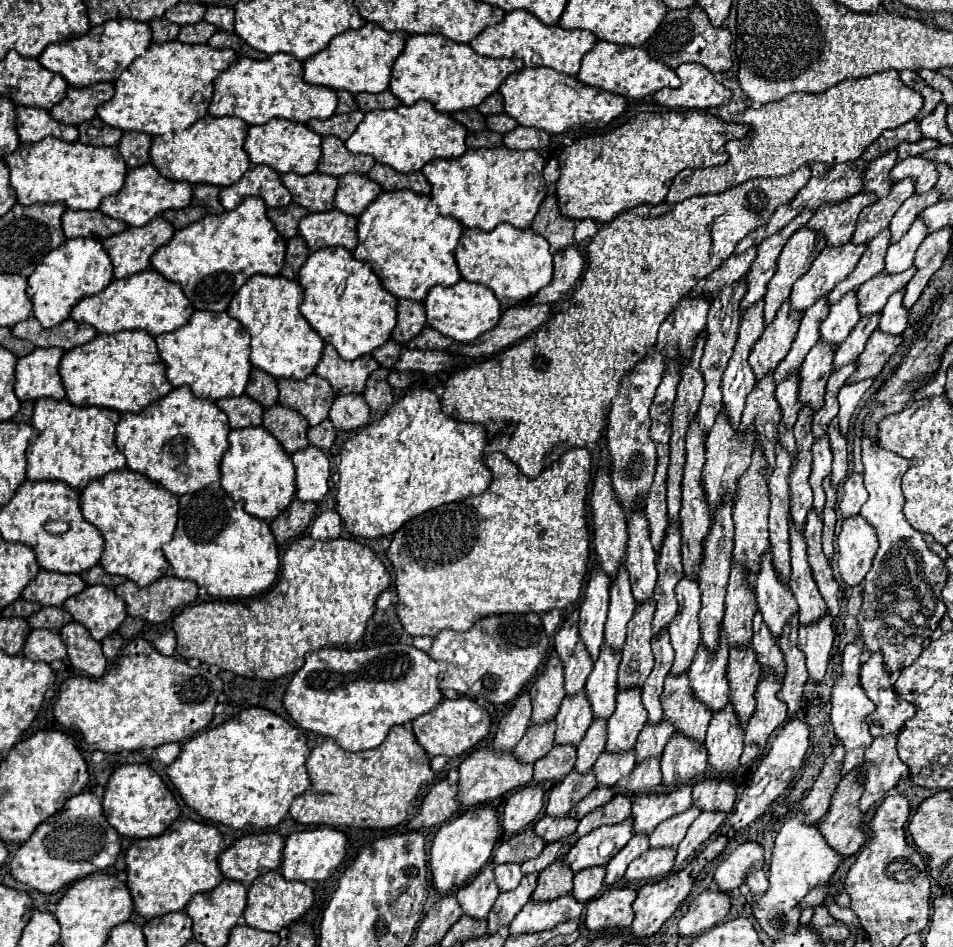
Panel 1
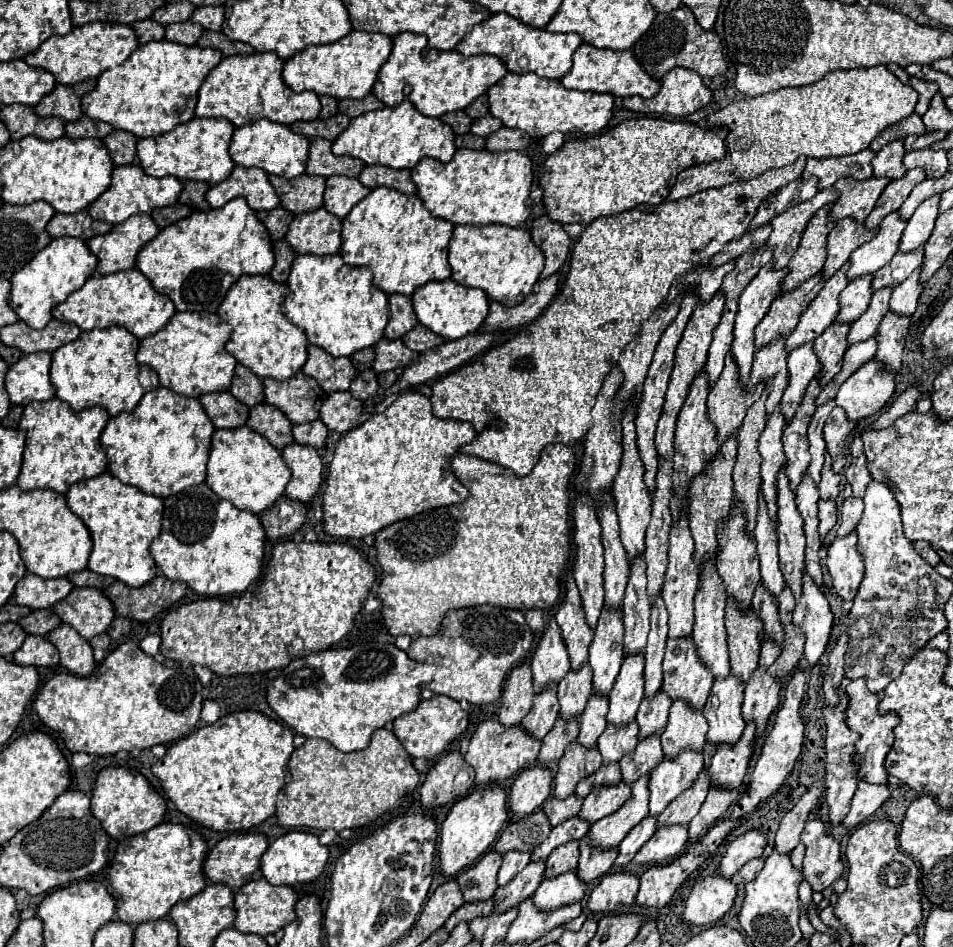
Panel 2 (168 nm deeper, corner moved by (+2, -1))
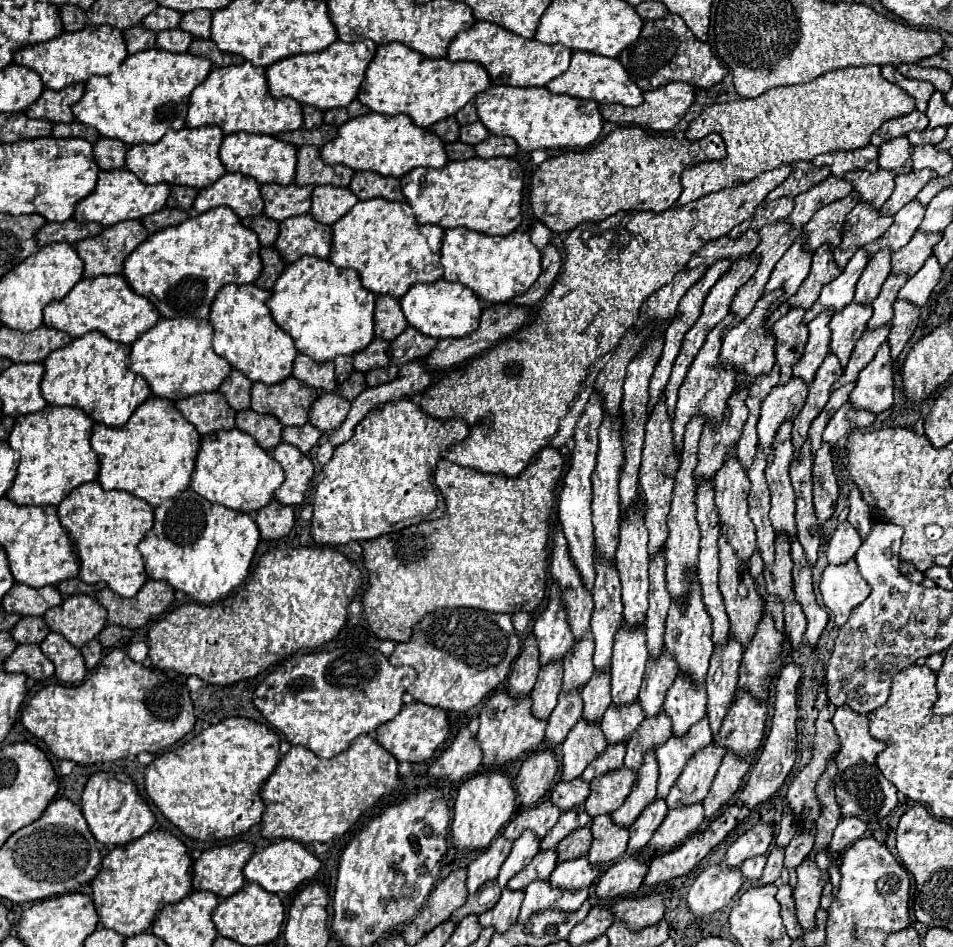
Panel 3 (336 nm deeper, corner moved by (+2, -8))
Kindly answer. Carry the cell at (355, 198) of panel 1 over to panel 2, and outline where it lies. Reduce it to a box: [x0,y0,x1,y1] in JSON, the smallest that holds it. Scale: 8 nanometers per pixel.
[324,177,370,219]

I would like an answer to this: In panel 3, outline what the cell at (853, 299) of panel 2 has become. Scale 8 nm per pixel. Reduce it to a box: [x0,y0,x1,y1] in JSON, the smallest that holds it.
[854,250,892,304]

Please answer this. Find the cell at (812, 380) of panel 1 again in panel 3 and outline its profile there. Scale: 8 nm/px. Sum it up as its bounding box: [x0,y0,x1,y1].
[830,302,872,368]

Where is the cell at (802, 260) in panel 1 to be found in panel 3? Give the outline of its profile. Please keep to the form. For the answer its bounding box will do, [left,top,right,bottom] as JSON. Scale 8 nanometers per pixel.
[804,192,858,252]

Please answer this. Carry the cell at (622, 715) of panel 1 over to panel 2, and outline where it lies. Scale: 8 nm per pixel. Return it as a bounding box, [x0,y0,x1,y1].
[608,655,644,727]

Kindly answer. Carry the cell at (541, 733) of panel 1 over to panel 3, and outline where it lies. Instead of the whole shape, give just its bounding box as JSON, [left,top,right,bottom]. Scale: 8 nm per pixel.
[530,662,562,720]

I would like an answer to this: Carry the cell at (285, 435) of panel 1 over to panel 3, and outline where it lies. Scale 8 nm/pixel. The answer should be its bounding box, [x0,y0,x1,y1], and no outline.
[236,410,282,450]

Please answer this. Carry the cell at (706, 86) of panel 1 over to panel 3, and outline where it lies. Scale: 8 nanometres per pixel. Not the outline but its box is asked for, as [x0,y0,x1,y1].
[600,82,694,132]

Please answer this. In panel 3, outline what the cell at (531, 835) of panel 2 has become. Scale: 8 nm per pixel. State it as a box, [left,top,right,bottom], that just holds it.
[502,800,560,840]

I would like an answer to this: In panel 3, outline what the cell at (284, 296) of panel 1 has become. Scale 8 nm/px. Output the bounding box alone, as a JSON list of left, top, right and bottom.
[210,284,298,384]

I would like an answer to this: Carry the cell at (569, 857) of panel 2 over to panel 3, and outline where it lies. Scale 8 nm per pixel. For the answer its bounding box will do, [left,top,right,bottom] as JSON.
[558,826,592,862]

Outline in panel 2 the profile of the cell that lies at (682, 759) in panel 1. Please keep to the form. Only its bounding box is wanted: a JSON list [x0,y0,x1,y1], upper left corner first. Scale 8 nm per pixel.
[660,701,708,759]

